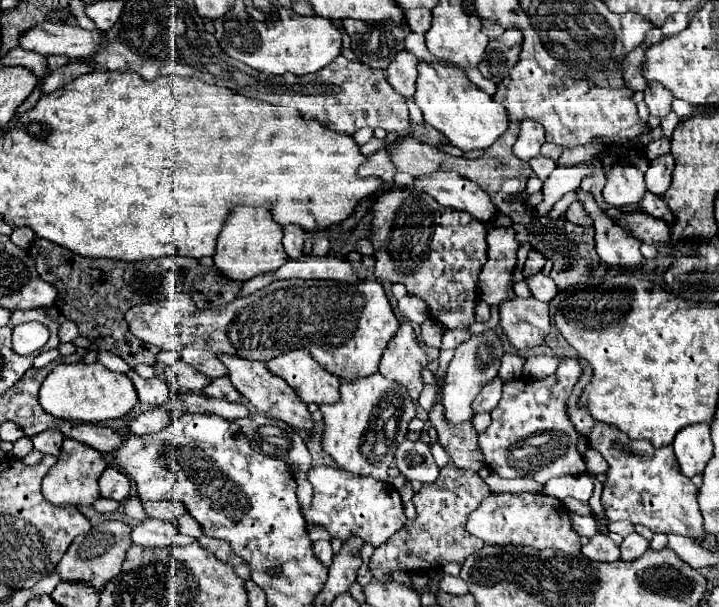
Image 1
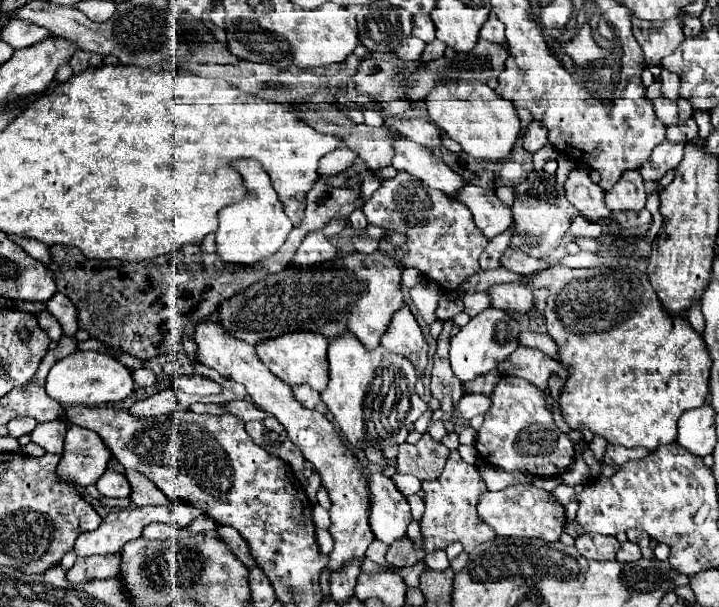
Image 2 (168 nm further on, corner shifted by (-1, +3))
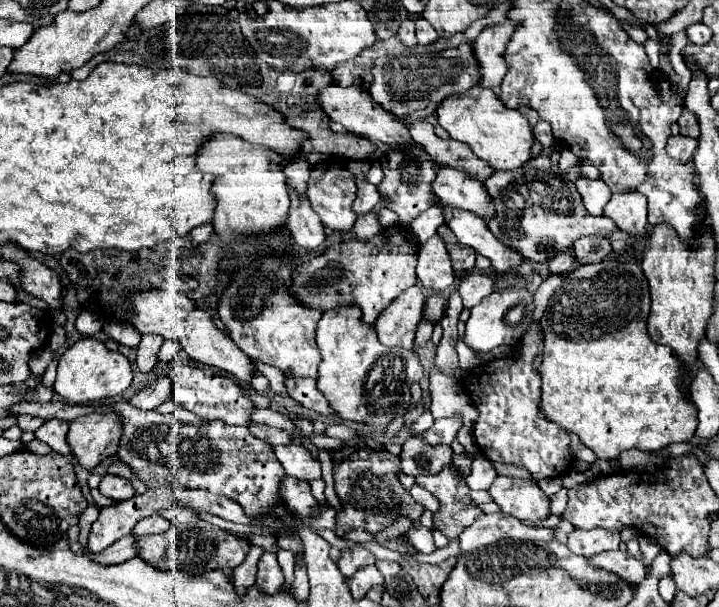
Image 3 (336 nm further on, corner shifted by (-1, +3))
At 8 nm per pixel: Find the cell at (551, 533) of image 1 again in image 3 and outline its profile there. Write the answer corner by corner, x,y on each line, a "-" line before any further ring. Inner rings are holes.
498,475
488,493
502,507
502,513
520,521
540,523
550,515
550,499
534,481

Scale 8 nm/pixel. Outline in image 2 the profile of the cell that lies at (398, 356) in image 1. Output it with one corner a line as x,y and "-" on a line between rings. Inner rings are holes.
402,307
392,317
388,331
382,335
382,347
404,355
416,367
416,377
424,377
424,369
428,365
428,343
408,307

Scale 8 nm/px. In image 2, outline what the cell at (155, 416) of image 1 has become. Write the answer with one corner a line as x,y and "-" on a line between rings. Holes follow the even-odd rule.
168,387
144,401
136,401
132,407
130,407
130,413
134,417
158,417
158,415
168,415
172,411
176,411
176,395
174,395
174,389

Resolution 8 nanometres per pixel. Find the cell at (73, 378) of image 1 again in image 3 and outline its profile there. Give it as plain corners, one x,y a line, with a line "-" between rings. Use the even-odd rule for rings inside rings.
82,337
80,341
72,343
60,357
54,391
60,397
64,397
66,403
82,405
120,395
124,389
128,389
130,383
132,383
130,361
122,353
106,349
104,343
96,337

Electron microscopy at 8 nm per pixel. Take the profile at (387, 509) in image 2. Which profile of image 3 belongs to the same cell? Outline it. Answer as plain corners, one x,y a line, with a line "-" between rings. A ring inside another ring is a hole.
410,527
410,531
406,533
406,539
416,547
416,551
420,553
432,553
436,551
434,539
432,539
432,531
426,527

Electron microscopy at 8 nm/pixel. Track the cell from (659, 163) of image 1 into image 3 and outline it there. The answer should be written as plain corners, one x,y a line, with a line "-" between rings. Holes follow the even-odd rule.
672,135
666,145
668,155
678,161
688,161
692,157
694,149
696,149
696,139
684,137
684,135

